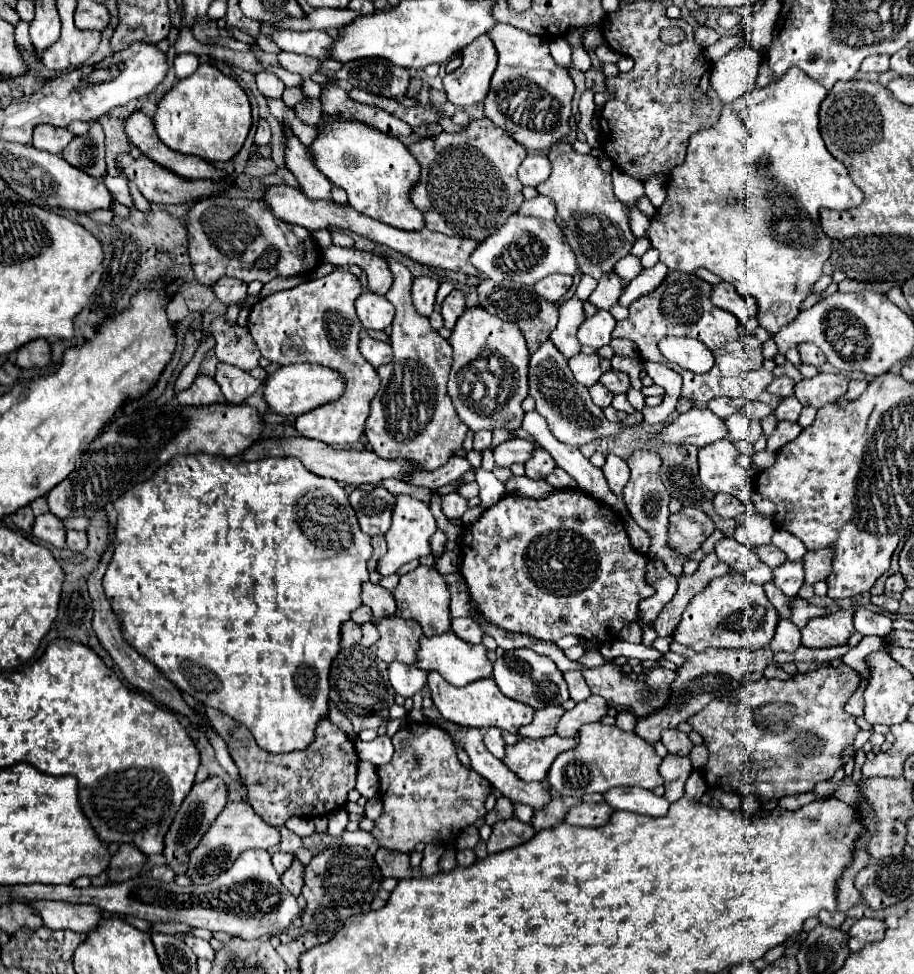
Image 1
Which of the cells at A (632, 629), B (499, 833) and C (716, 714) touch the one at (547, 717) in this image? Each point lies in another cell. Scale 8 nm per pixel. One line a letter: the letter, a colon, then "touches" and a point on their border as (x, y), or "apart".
A: apart
B: apart
C: apart

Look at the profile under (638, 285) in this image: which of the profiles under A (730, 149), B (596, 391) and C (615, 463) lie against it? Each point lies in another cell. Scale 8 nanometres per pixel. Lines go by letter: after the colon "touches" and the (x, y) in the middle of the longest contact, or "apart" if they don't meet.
A: touches (665, 264)
B: apart
C: apart

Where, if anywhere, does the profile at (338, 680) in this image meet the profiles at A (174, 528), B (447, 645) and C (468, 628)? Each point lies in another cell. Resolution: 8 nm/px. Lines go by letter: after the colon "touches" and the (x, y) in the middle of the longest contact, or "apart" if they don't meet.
A: touches (329, 673)
B: apart
C: apart

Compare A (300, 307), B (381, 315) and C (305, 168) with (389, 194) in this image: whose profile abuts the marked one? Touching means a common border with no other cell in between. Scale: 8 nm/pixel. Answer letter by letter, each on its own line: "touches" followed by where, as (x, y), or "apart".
A: apart
B: apart
C: touches (317, 167)

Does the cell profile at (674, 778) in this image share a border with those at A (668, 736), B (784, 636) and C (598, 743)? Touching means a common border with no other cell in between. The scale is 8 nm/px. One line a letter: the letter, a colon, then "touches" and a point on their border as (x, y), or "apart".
A: touches (677, 754)
B: apart
C: touches (659, 772)

